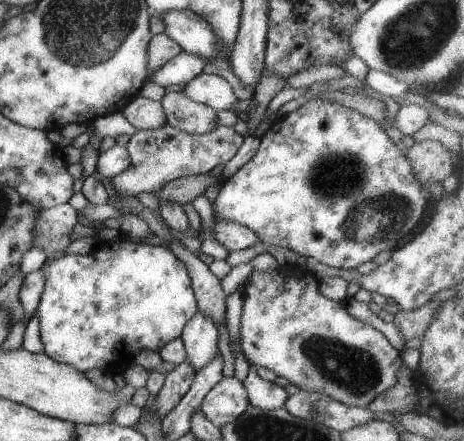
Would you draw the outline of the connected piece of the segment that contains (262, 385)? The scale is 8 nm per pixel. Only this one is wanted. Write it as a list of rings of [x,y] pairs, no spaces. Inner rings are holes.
[[[254,371],[246,375],[242,385],[245,387],[249,405],[262,411],[282,408],[287,398],[284,387],[261,380]]]

